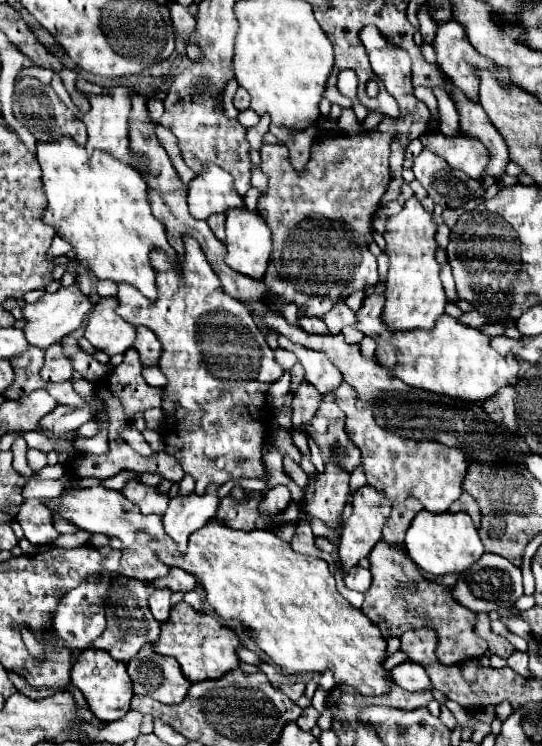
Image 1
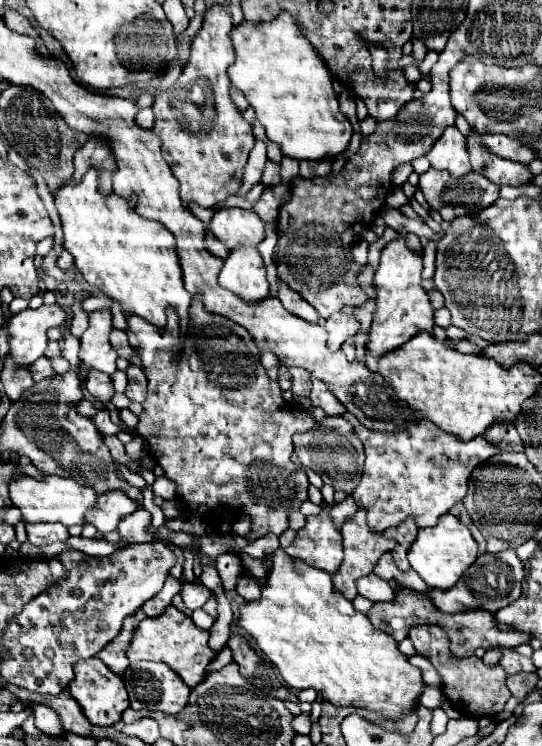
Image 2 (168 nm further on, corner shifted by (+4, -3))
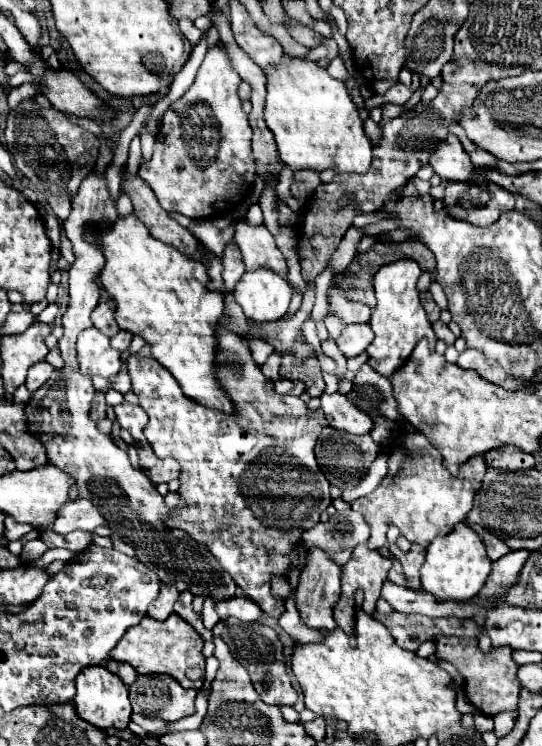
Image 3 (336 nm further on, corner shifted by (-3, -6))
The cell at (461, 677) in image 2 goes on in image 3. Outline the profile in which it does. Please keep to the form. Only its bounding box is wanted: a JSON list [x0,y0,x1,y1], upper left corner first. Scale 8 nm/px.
[436,637,520,717]

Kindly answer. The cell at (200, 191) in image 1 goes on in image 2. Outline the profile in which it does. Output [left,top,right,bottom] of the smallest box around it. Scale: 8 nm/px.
[209,210,265,252]

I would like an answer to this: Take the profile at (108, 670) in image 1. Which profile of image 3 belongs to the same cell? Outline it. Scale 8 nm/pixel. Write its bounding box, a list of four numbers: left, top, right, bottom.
[74,665,132,729]

